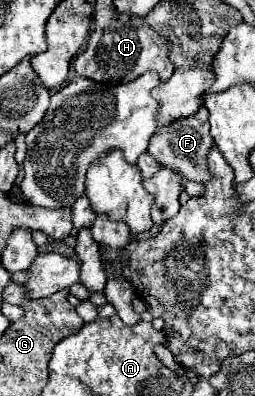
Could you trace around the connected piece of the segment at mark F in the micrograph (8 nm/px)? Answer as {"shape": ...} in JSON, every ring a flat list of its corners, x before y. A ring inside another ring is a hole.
{"shape":[[201,106,197,114,193,114,187,120,177,120,173,122,169,128,165,128,159,134,153,134,151,142,149,142,149,154,161,162,167,164,175,170,179,170,183,174,185,180,193,180,193,182,207,182,207,178,211,178,211,172,207,170,207,154,211,152,215,140,209,134,209,122,207,122,209,114,207,108]]}

